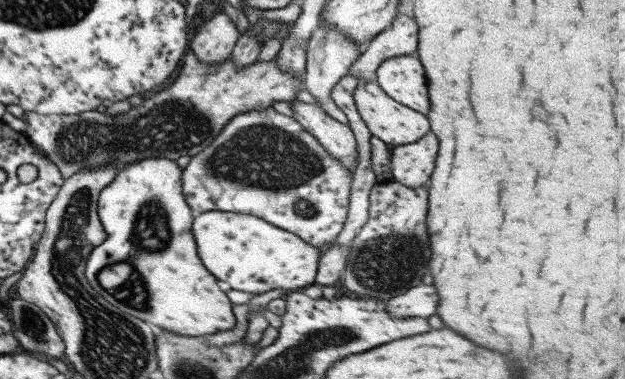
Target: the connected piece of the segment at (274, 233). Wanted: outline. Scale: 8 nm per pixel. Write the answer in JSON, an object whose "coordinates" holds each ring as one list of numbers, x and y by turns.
{"coordinates":[[210,210,195,214,192,233,201,262,215,278,227,281,232,289,261,294,279,288,285,295,315,283,319,249,261,218]]}

